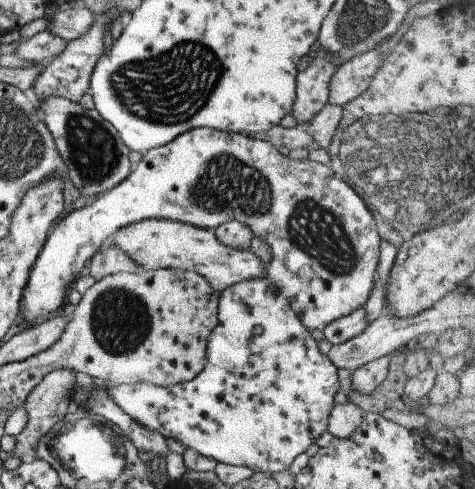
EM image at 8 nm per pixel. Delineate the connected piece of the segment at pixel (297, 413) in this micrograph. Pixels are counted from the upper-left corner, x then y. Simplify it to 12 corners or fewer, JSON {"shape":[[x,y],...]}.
{"shape":[[267,277],[220,293],[205,368],[91,387],[272,473],[328,431],[337,367]]}

